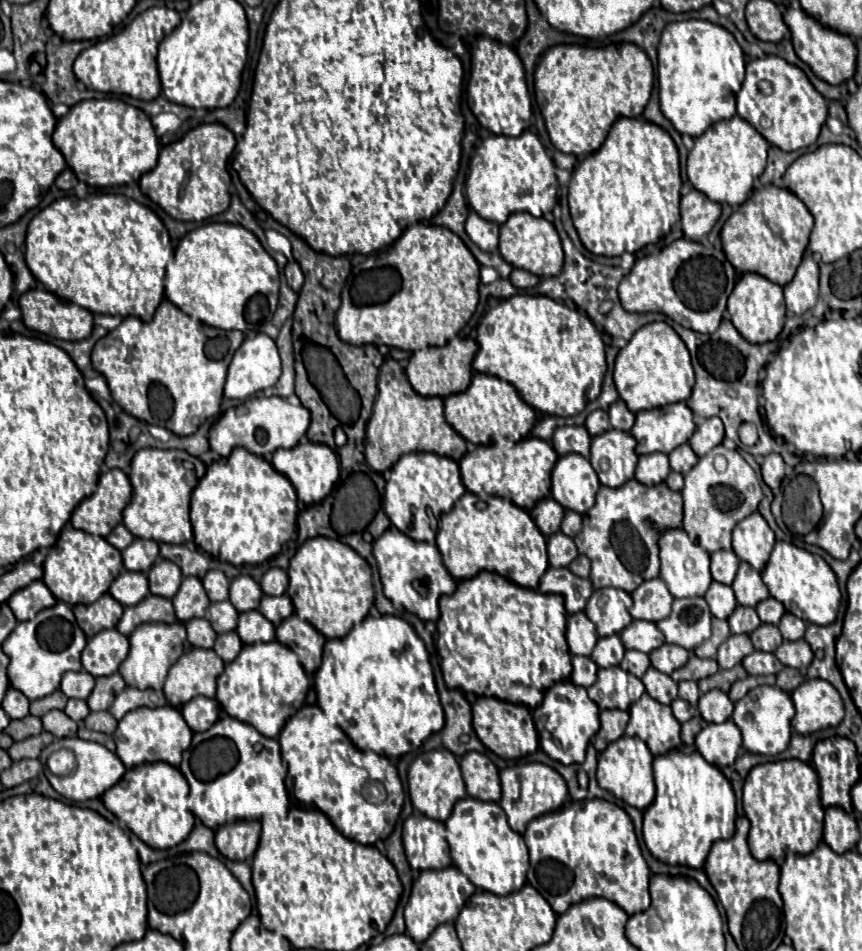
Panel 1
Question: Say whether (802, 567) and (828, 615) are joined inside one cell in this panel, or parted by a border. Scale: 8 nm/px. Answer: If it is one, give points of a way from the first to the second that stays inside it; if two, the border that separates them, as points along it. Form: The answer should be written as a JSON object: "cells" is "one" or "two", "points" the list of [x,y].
{"cells":"one","points":[[824,600]]}

